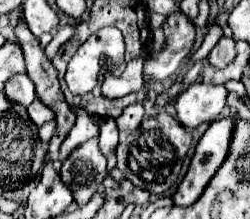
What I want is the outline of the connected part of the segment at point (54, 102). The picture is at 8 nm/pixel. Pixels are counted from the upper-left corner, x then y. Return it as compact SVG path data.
M24 23L16 27L16 37L26 57L28 77L36 85L37 98L48 105L56 115L56 129L50 139L50 155L56 155L60 149L60 143L66 139L66 135L74 127L76 115L72 113L70 105L66 102L58 81L57 71L52 67L52 63L48 63L38 39L30 33L30 29Z

